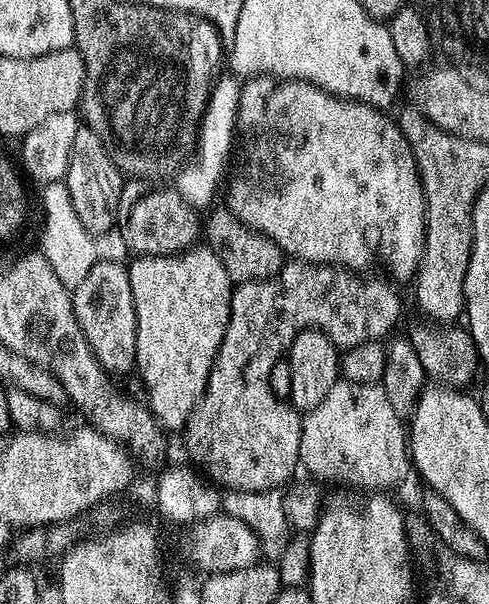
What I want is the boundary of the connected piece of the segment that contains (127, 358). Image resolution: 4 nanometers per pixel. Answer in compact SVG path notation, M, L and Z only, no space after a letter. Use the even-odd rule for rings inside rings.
M102 260L85 274L85 282L73 289L75 317L104 372L131 372L137 354L137 314L133 286L129 286L128 265L118 260Z

